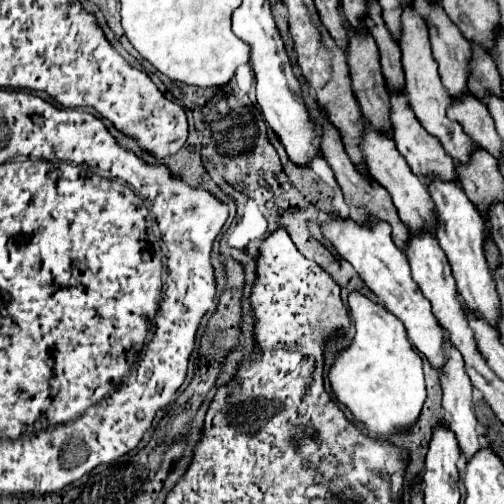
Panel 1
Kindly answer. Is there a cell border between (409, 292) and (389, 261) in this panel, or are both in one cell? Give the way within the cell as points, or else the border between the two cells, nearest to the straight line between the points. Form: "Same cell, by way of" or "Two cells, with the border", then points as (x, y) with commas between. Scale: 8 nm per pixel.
Same cell, by way of (403, 276)

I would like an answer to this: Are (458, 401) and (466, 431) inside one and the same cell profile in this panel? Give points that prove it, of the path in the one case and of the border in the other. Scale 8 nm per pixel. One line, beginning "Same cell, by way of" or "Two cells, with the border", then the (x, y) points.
Same cell, by way of (461, 416)

